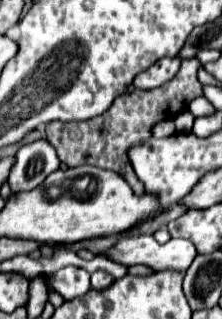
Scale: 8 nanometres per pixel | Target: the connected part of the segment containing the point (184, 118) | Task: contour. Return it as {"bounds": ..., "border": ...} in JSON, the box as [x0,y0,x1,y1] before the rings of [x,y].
{"bounds":[174,111,194,133],"border":[[[182,111],[180,115],[174,117],[174,123],[176,123],[176,131],[182,131],[182,133],[190,133],[192,131],[192,123],[194,123],[194,115],[190,115],[190,111]]]}

